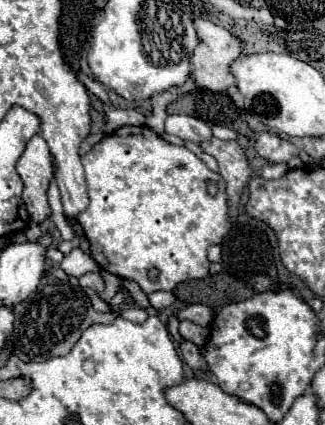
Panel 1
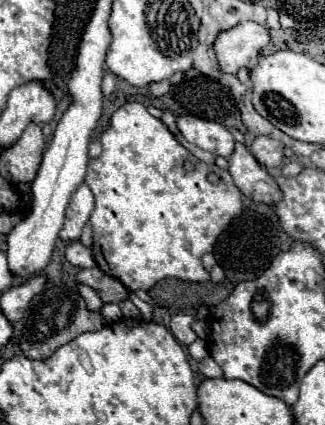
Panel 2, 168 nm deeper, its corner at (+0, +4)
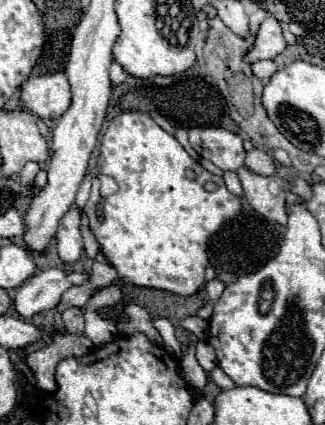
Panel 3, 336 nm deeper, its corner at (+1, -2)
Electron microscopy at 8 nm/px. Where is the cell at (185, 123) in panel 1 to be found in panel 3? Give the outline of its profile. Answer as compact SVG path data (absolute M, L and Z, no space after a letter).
M194 127L188 131L192 149L210 159L222 171L236 171L244 165L242 137L222 127Z

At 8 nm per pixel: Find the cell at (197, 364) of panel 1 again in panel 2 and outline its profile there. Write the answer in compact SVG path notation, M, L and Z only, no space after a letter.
M205 357L199 361L199 371L205 375L205 377L221 377L223 371L221 367L211 359L211 357Z

